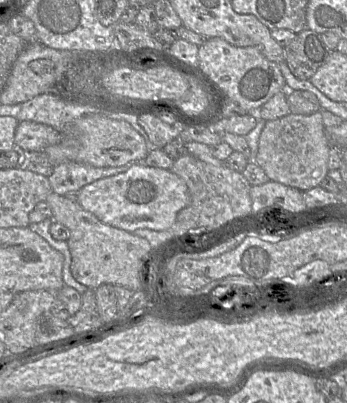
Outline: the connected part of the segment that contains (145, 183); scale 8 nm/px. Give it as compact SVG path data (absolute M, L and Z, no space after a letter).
M143 162L133 164L126 172L94 181L77 192L77 202L83 209L95 215L101 222L128 232L138 229L168 230L177 214L190 203L185 182L171 170L149 167Z

